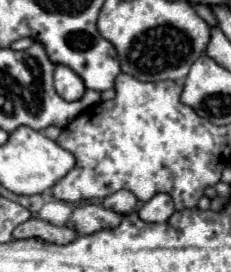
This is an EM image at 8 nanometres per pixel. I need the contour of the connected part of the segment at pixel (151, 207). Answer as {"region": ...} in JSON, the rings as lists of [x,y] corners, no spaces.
{"region":[[[160,192],[142,204],[138,214],[144,222],[166,222],[174,214],[174,210],[176,208],[172,204],[172,198],[164,192]]]}

